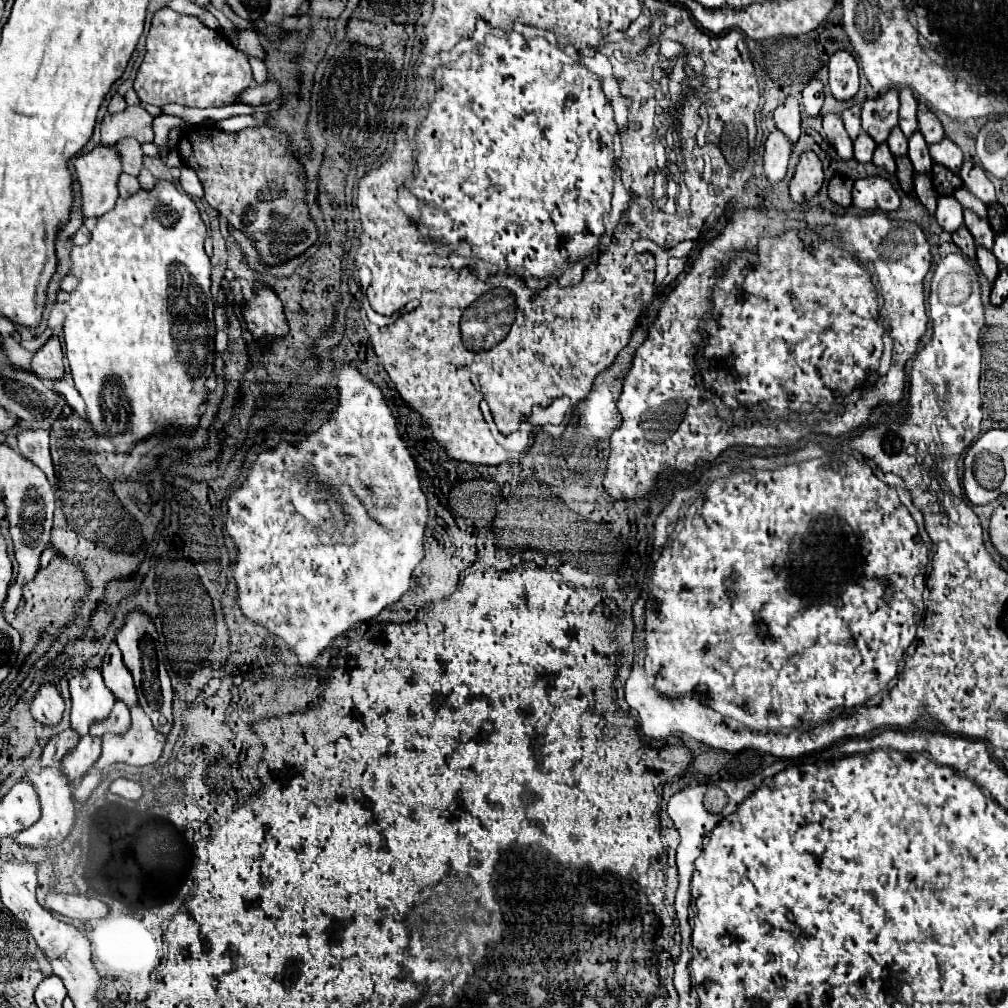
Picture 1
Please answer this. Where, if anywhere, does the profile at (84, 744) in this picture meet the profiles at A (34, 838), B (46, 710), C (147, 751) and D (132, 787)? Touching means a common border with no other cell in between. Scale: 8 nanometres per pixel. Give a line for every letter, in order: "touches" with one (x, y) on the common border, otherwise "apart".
A: touches (64, 775)
B: apart
C: touches (89, 769)
D: apart

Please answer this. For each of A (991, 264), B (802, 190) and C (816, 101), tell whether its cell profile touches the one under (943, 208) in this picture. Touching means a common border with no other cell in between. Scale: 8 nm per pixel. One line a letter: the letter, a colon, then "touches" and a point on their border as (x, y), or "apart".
A: apart
B: apart
C: apart

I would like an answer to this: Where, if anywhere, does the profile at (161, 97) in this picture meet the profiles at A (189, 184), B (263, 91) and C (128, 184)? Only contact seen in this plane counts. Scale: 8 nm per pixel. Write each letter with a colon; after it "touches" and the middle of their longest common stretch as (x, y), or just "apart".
A: apart
B: touches (243, 91)
C: apart

